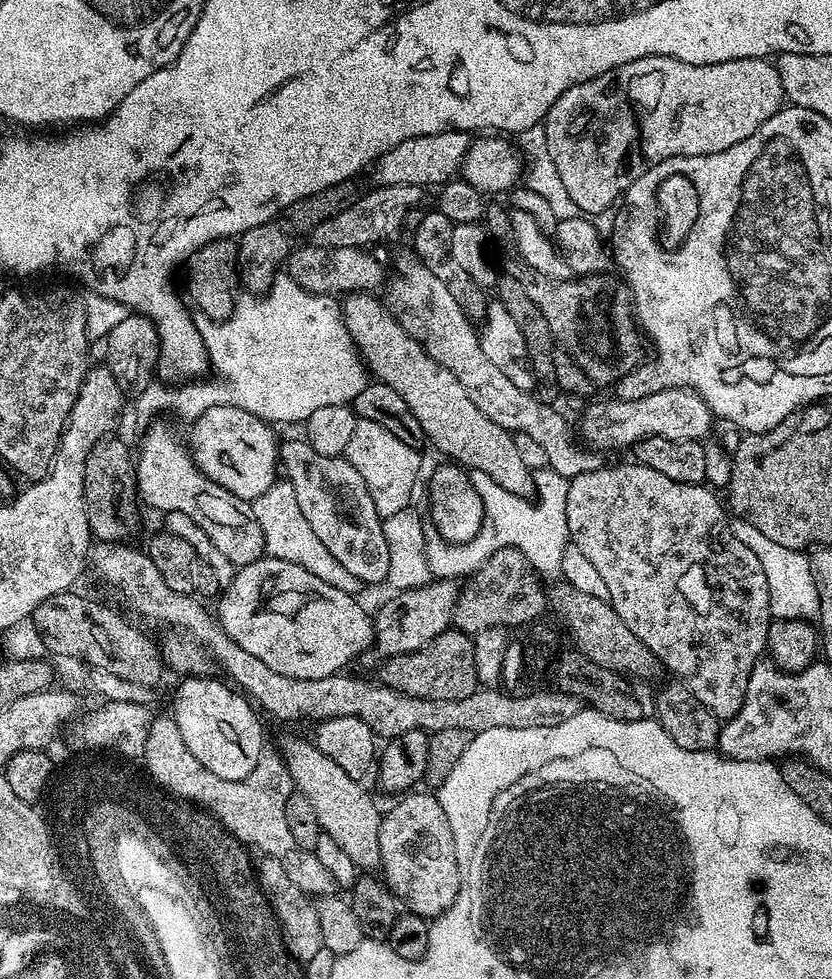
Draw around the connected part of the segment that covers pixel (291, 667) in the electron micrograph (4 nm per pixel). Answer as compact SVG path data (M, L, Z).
M265 555L237 567L236 576L223 589L219 600L220 605L214 608L214 616L220 628L226 630L226 634L230 634L230 638L234 638L242 650L266 662L270 670L286 674L286 678L317 680L343 673L347 669L344 667L352 659L362 657L373 647L373 617L362 605L356 604L357 597L322 582L322 578L314 578L310 570L294 562Z

